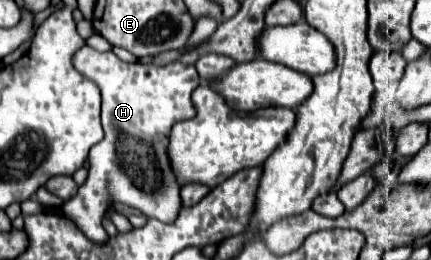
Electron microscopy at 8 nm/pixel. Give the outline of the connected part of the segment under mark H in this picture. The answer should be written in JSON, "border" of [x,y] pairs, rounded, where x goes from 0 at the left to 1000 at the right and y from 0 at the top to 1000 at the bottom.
{"border":[[[209,177],[172,208],[172,246],[186,285],[223,315],[237,362],[237,492],[241,538],[209,577],[204,692],[181,723],[181,746],[148,785],[153,838],[167,838],[213,931],[251,915],[223,862],[237,854],[251,777],[288,777],[325,800],[343,838],[399,862],[418,815],[418,715],[399,669],[385,592],[390,515],[418,462],[445,454],[445,354],[464,323],[450,254],[394,238],[376,262],[329,238],[292,246],[265,200],[227,200]]]}

